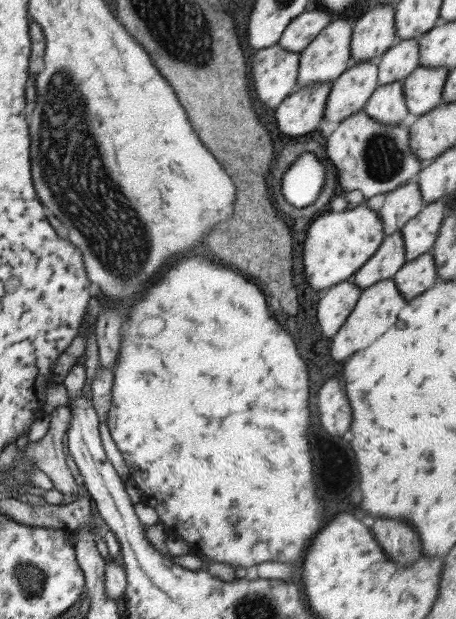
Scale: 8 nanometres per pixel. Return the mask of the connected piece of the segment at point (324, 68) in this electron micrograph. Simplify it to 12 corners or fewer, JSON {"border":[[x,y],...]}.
{"border":[[334,16],[299,52],[297,87],[355,64],[351,23]]}

